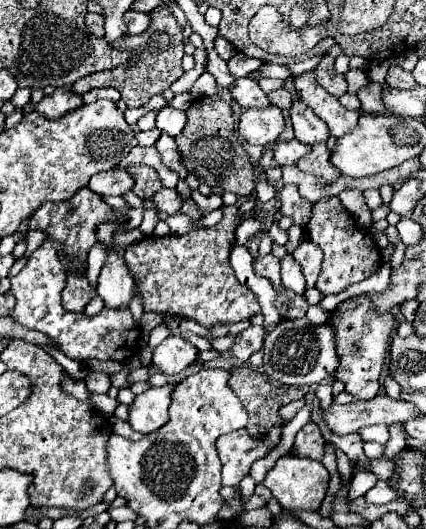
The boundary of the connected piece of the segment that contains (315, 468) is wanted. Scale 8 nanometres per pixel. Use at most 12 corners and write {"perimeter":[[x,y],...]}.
{"perimeter":[[281,456],[263,484],[283,510],[317,512],[329,472]]}

